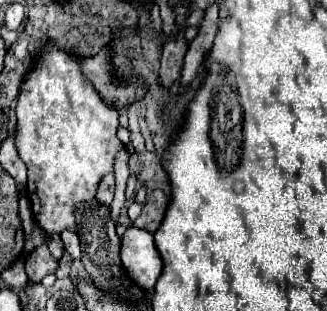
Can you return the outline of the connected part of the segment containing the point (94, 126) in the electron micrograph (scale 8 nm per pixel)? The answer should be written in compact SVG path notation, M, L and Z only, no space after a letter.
M50 51L38 59L38 67L30 73L30 79L22 85L22 95L16 105L18 129L16 129L16 149L20 159L28 167L28 199L32 203L32 213L36 225L48 235L60 235L70 229L76 231L76 209L82 201L92 201L98 183L104 175L114 173L114 159L120 151L126 151L126 145L118 139L118 119L120 113L114 105L108 105L100 93L90 85L82 75L76 59L70 59L64 51Z

